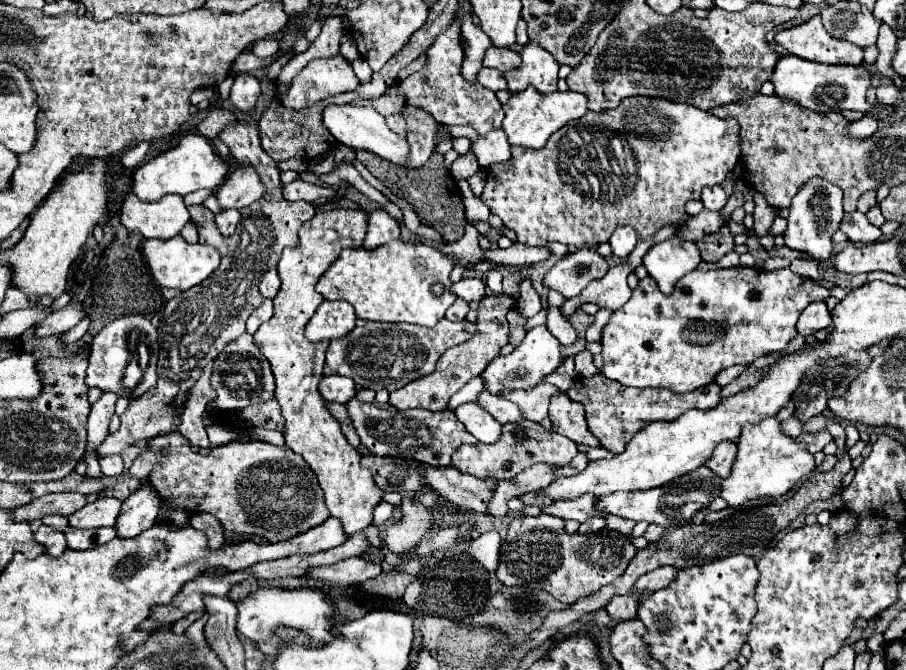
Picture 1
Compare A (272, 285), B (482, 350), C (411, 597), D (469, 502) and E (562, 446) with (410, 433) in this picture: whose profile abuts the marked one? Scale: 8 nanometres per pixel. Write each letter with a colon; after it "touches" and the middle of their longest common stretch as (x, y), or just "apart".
A: apart
B: touches (417, 407)
C: apart
D: touches (438, 466)
E: touches (458, 447)

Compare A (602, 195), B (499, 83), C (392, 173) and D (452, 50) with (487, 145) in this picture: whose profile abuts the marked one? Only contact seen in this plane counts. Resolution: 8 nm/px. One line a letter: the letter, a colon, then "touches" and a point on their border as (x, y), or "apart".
A: touches (503, 161)
B: apart
C: apart
D: touches (490, 131)

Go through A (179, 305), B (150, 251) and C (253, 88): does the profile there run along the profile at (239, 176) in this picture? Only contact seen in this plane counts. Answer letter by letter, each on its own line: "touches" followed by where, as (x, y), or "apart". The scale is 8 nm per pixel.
A: touches (260, 183)
B: apart
C: apart

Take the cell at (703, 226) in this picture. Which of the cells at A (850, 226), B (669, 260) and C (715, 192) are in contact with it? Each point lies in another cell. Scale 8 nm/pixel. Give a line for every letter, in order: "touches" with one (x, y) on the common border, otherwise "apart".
A: apart
B: touches (686, 239)
C: touches (712, 210)

